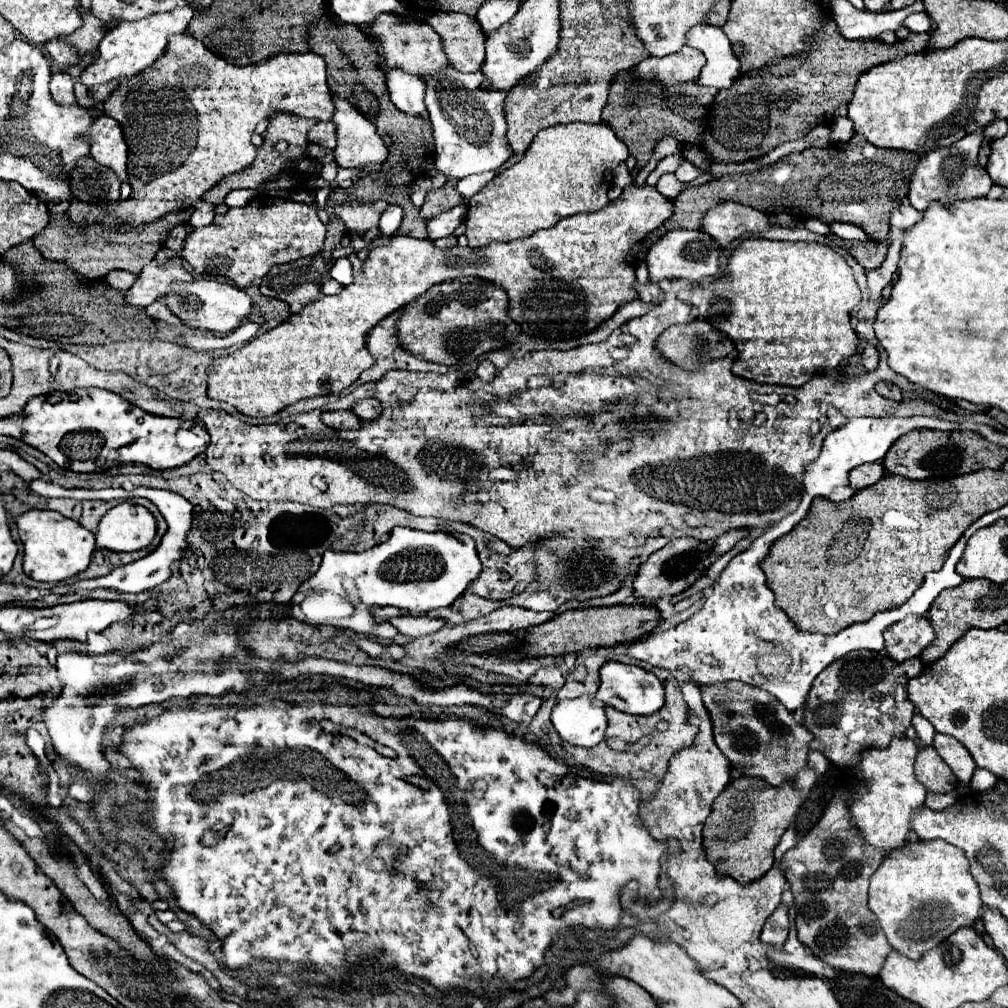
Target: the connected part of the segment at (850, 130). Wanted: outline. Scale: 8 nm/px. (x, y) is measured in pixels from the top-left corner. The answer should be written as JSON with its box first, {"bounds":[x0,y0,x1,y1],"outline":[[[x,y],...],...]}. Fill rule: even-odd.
{"bounds":[832,116,854,142],"outline":[[[836,116],[832,124],[832,140],[834,142],[846,142],[854,134],[854,124],[848,116]]]}

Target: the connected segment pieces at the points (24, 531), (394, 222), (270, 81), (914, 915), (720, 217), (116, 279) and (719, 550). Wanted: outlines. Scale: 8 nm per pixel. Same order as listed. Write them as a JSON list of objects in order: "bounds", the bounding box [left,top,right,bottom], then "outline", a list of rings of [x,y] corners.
[{"bounds":[14,510,94,582],"outline":[[[28,510],[14,518],[20,542],[24,544],[24,574],[40,582],[60,582],[88,568],[94,552],[94,534],[76,520],[64,518],[54,510]]]},{"bounds":[380,206,402,236],"outline":[[[388,206],[380,216],[380,236],[394,236],[394,232],[400,228],[402,220],[402,208],[400,206]]]},{"bounds":[68,32,334,228],"outline":[[[182,32],[182,34],[172,34],[172,36],[168,38],[168,46],[166,46],[164,54],[156,60],[154,66],[146,68],[144,72],[136,74],[134,78],[122,80],[120,86],[104,100],[104,114],[110,116],[110,118],[114,118],[114,120],[122,126],[126,144],[128,144],[128,148],[130,148],[130,156],[128,156],[128,174],[132,176],[132,178],[128,178],[128,182],[132,184],[132,194],[130,194],[130,198],[124,200],[124,202],[108,204],[108,206],[90,206],[90,204],[86,204],[86,202],[72,202],[70,208],[68,208],[68,214],[70,214],[70,218],[72,218],[74,222],[82,222],[82,224],[84,224],[84,222],[90,224],[90,222],[96,222],[96,220],[98,220],[98,222],[102,220],[104,224],[112,224],[112,222],[146,224],[146,222],[152,222],[152,220],[156,220],[156,218],[160,218],[160,216],[164,216],[164,214],[168,214],[168,212],[178,212],[178,210],[194,208],[193,214],[189,219],[189,224],[194,226],[194,228],[207,226],[214,220],[215,206],[204,202],[202,196],[204,196],[216,182],[220,182],[224,176],[228,176],[228,174],[232,174],[232,172],[238,172],[238,170],[242,170],[242,168],[246,168],[246,166],[252,164],[252,160],[254,160],[254,156],[256,156],[256,146],[250,142],[250,138],[252,138],[252,134],[254,134],[256,124],[258,124],[264,116],[274,114],[274,112],[292,112],[292,114],[298,114],[298,116],[304,116],[304,118],[332,120],[332,114],[334,114],[332,106],[334,106],[334,104],[332,104],[332,96],[330,96],[330,90],[328,90],[328,84],[326,84],[324,60],[322,60],[322,56],[318,56],[318,54],[314,54],[314,52],[306,52],[306,54],[282,54],[282,56],[274,56],[274,58],[270,58],[268,62],[262,62],[262,64],[256,64],[256,66],[232,66],[232,64],[226,64],[222,58],[214,56],[212,52],[208,52],[208,48],[206,48],[200,40],[196,40],[192,34],[186,34],[186,32]]]},{"bounds":[868,840,982,960],"outline":[[[916,840],[892,850],[870,878],[868,906],[894,950],[912,960],[982,916],[980,888],[970,874],[968,858],[946,840]]]},{"bounds":[700,202,768,246],"outline":[[[720,202],[710,208],[700,224],[700,230],[716,240],[716,244],[728,246],[732,240],[746,232],[762,232],[768,228],[768,216],[746,208],[736,202]]]},{"bounds":[106,270,136,290],"outline":[[[114,270],[106,276],[106,282],[116,288],[116,290],[128,290],[132,284],[134,284],[136,276],[130,274],[130,272],[122,272],[122,270]]]},{"bounds":[714,528,748,554],"outline":[[[748,528],[730,530],[730,532],[726,532],[724,536],[720,536],[720,538],[716,540],[716,544],[714,544],[714,552],[716,552],[716,554],[724,554],[724,552],[732,550],[732,548],[734,548],[734,544],[736,544],[738,540],[746,538],[746,536],[748,536]]]}]

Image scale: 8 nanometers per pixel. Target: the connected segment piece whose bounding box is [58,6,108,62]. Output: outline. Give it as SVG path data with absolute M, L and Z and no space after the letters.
M78 6L78 10L82 16L82 26L74 30L70 36L60 36L58 40L76 48L78 62L86 60L86 56L90 56L90 62L94 62L98 60L98 44L102 36L108 32L108 28L106 28L106 22L96 18L90 10L84 10L82 6Z

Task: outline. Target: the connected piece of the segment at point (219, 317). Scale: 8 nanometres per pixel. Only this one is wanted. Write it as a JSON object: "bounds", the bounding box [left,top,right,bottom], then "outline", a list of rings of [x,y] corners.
{"bounds":[164,280,252,332],"outline":[[[190,280],[174,282],[172,290],[164,296],[164,304],[176,314],[186,326],[214,330],[214,332],[232,332],[242,324],[242,320],[252,312],[252,302],[248,294],[232,284],[222,284],[216,280]]]}

